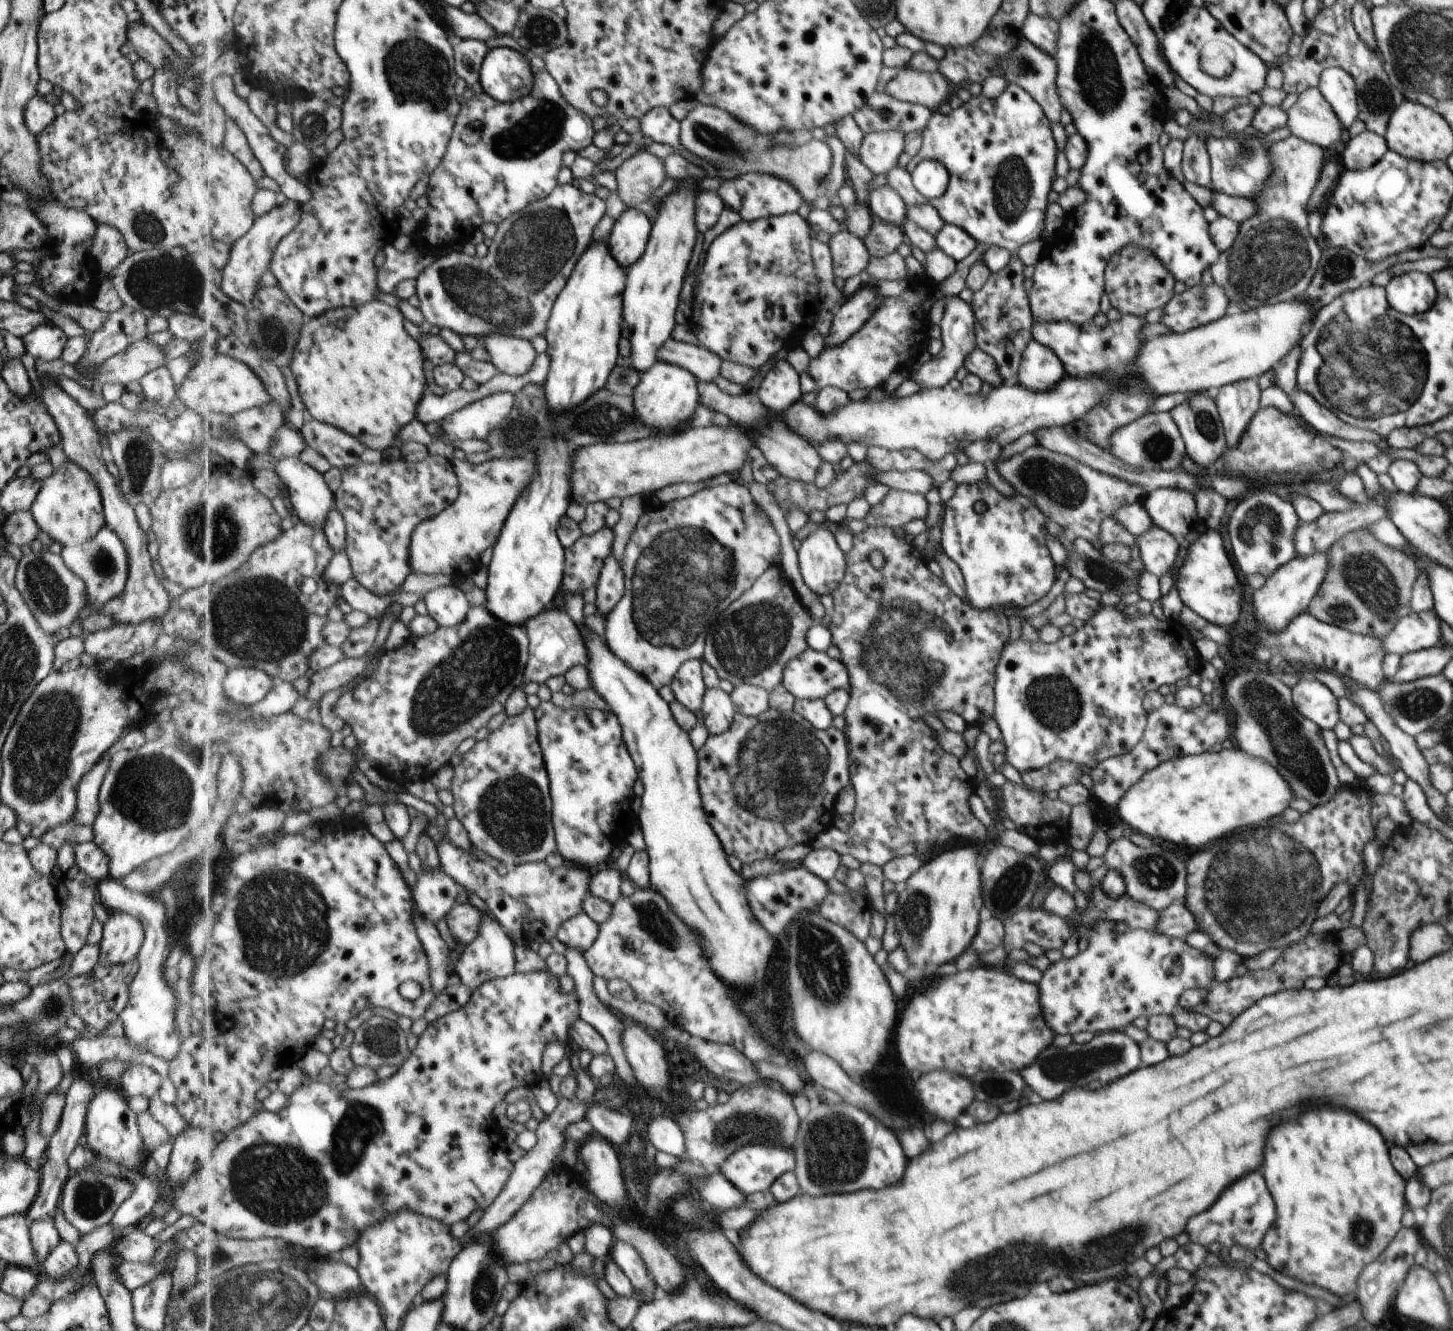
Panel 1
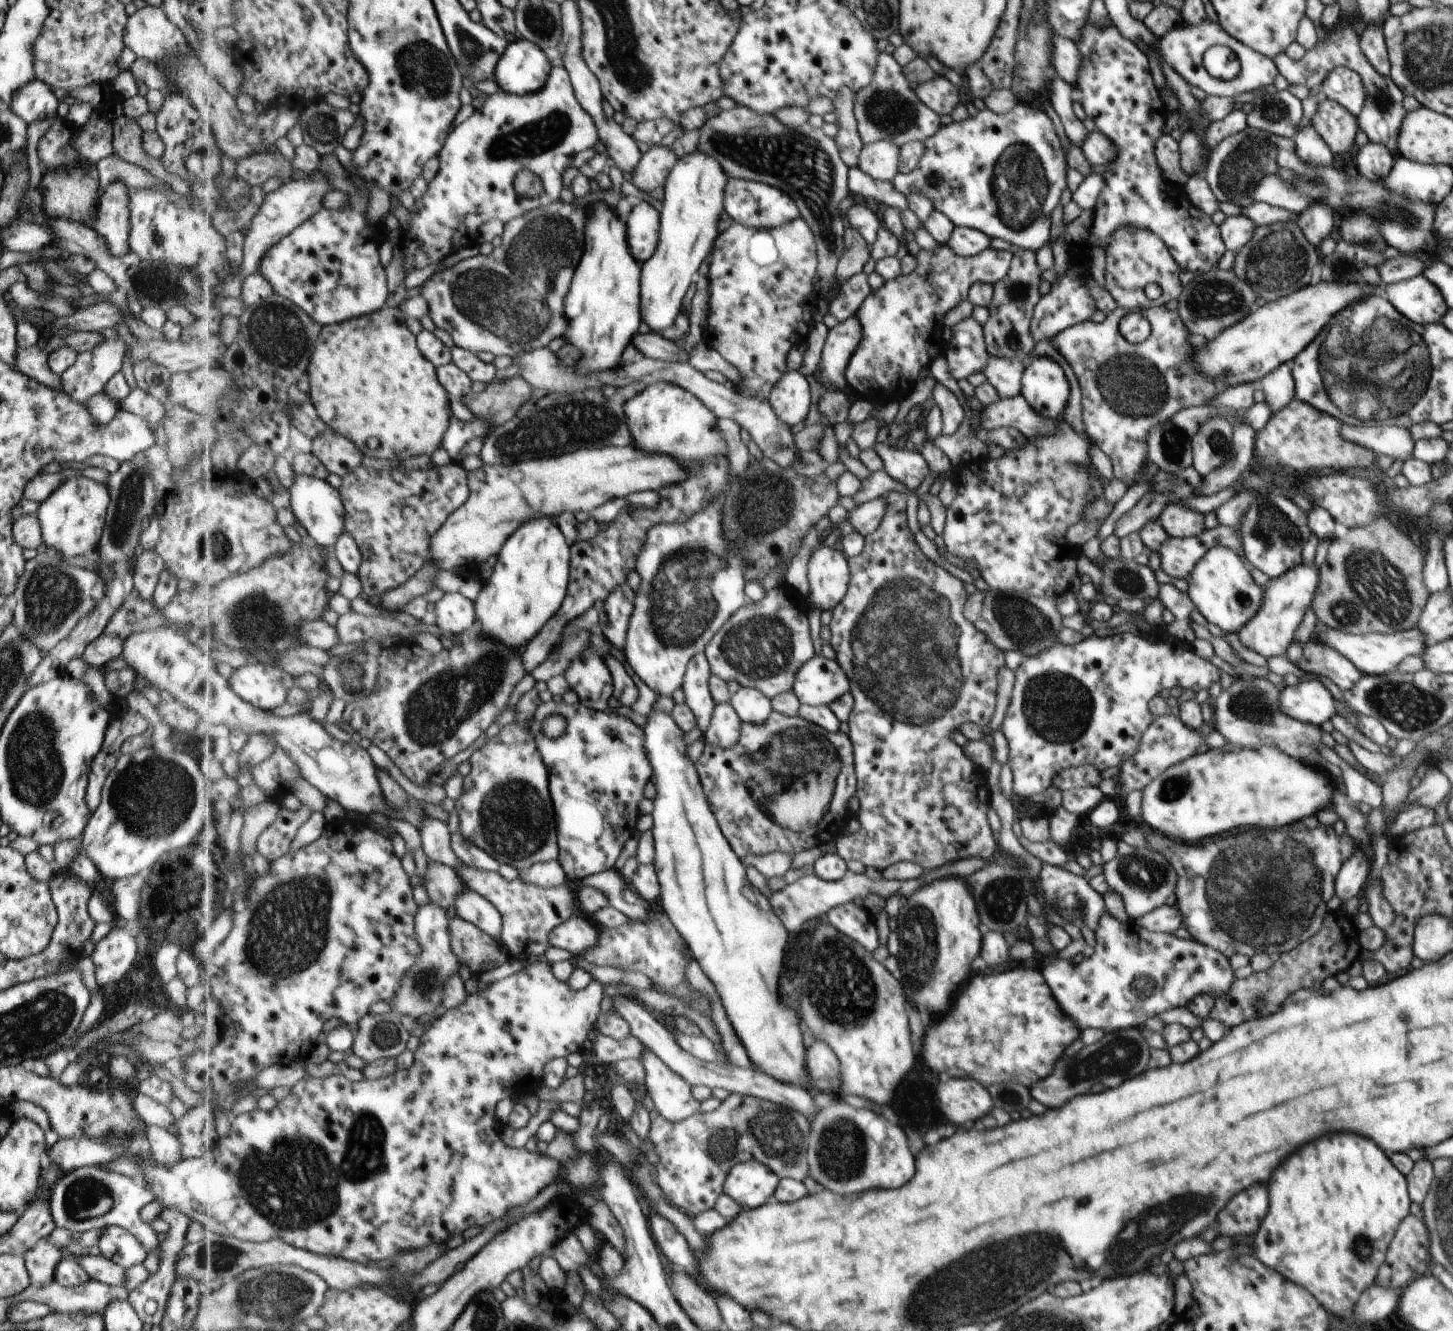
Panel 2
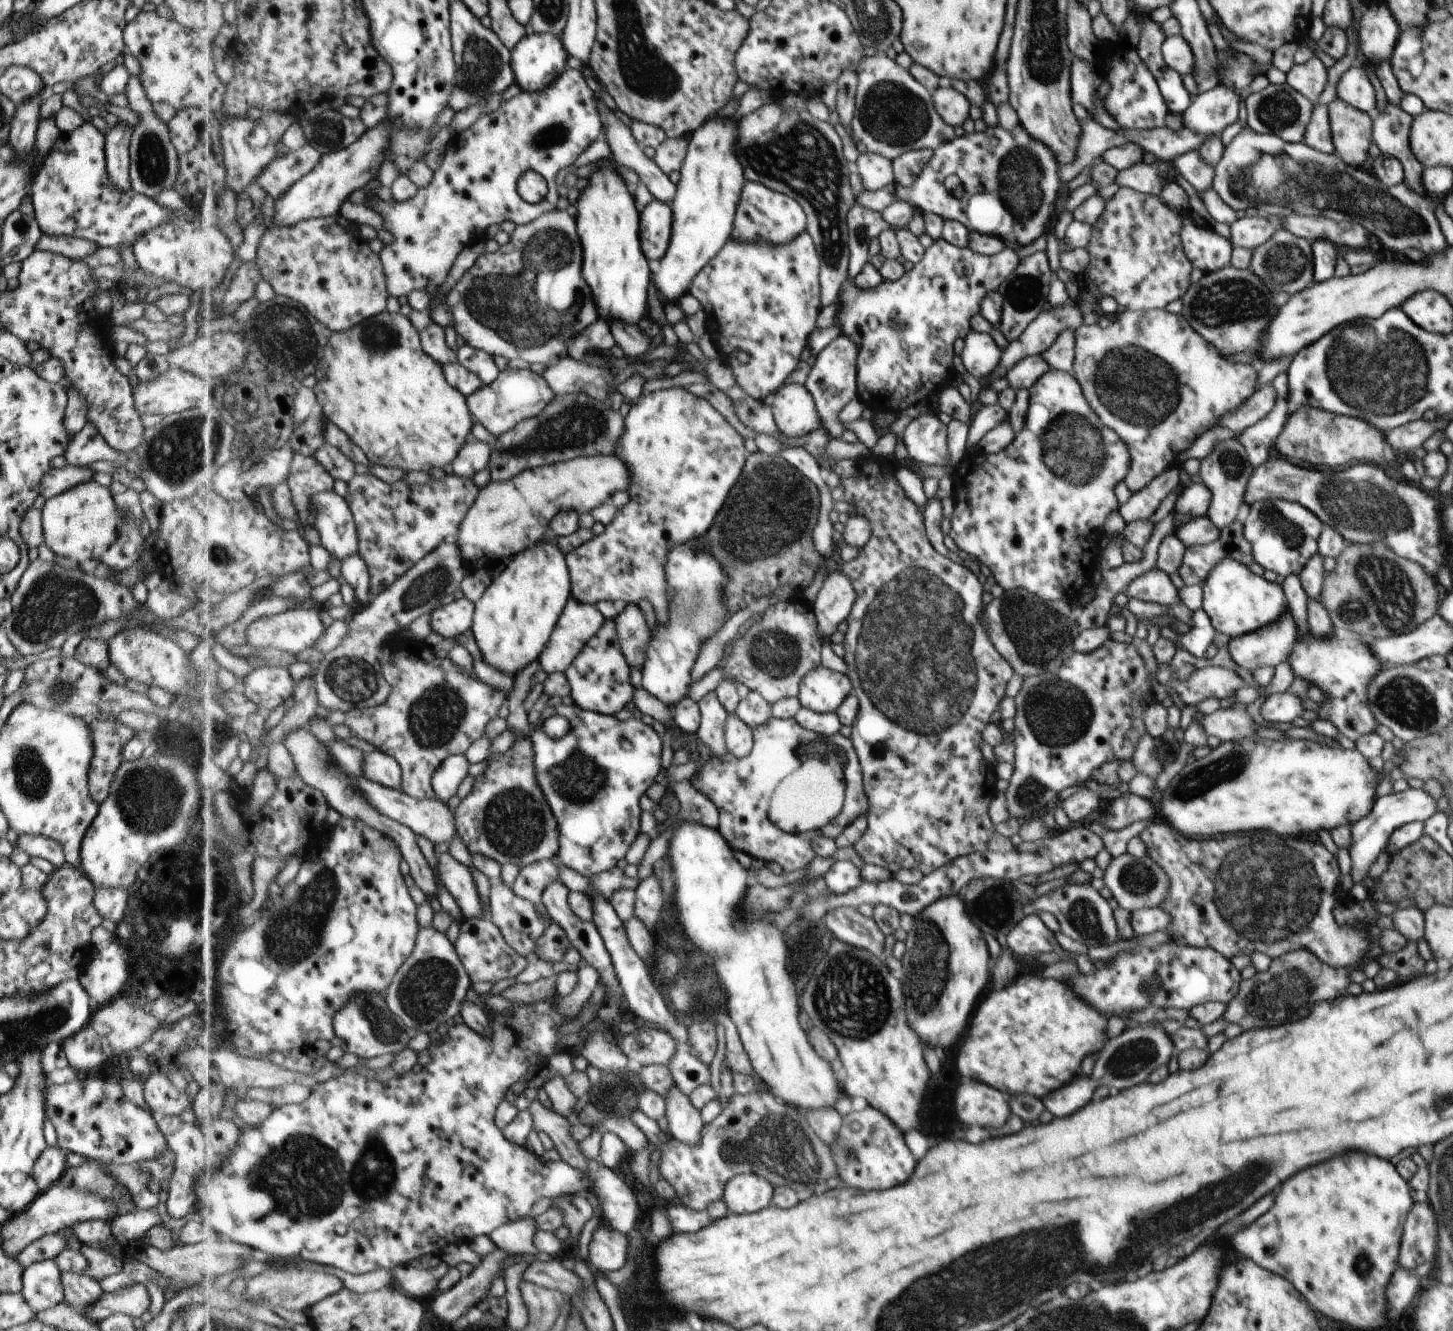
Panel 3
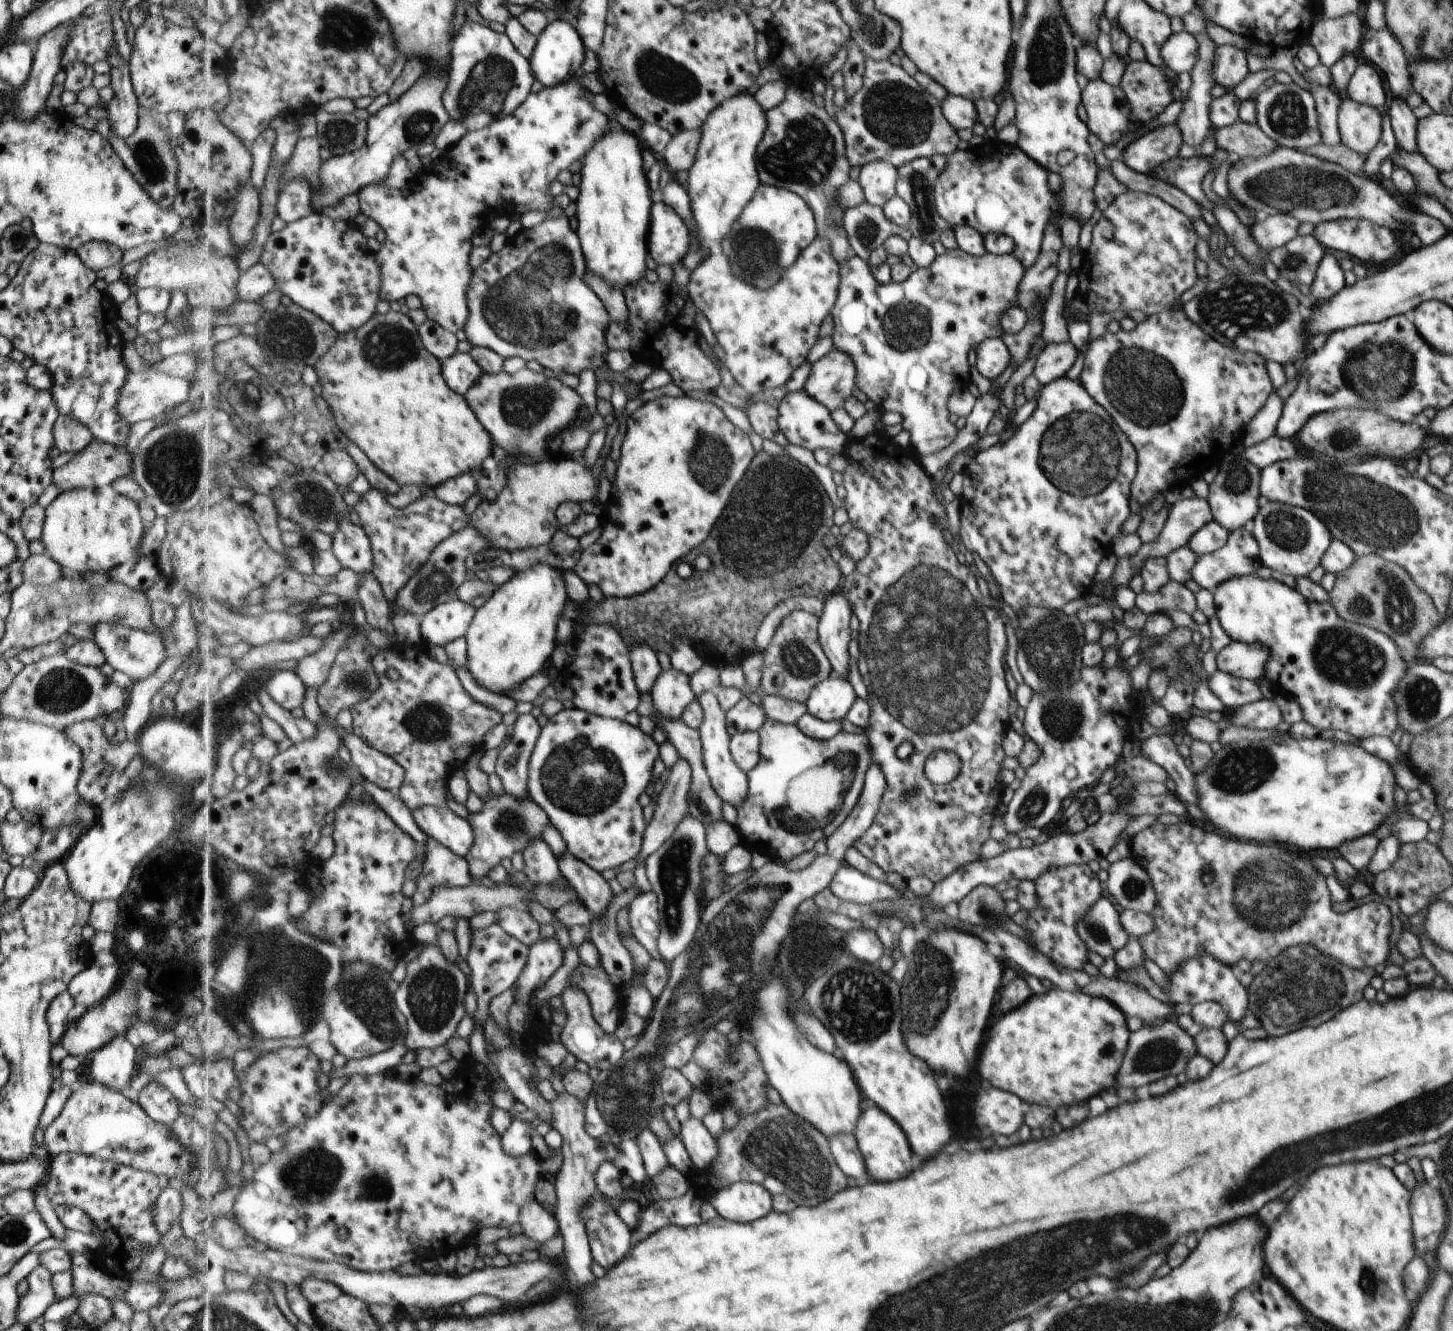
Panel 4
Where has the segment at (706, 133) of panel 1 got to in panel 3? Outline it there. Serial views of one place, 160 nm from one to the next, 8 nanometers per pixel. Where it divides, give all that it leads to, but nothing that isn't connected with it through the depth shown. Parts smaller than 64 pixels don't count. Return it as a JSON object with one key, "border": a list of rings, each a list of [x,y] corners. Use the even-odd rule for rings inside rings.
{"border":[[[768,103],[757,112],[747,114],[736,122],[739,126],[739,142],[737,142],[737,158],[742,162],[745,178],[756,181],[772,190],[791,196],[801,203],[808,215],[807,231],[818,246],[821,255],[822,286],[821,307],[827,308],[841,298],[842,288],[849,277],[850,234],[848,215],[856,204],[856,197],[850,184],[853,166],[845,160],[843,140],[834,126],[821,122],[809,110],[799,114],[797,110],[785,110],[779,103]]]}

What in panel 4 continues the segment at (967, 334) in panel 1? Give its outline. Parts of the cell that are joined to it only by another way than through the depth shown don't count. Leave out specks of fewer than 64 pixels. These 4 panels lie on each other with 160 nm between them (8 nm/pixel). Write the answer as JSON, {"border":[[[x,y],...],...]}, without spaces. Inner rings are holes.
{"border":[[[1001,338],[986,339],[976,350],[976,369],[987,380],[997,378],[1009,364],[1006,343]]]}

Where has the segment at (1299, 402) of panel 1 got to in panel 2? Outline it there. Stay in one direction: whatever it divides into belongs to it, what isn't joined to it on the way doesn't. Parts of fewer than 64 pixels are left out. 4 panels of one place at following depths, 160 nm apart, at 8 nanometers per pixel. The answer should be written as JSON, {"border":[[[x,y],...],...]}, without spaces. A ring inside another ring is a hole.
{"border":[[[1341,424],[1339,436],[1347,442],[1363,446],[1373,454],[1387,455],[1399,461],[1407,460],[1412,456],[1413,440],[1409,430],[1395,425],[1370,424],[1358,425]]]}

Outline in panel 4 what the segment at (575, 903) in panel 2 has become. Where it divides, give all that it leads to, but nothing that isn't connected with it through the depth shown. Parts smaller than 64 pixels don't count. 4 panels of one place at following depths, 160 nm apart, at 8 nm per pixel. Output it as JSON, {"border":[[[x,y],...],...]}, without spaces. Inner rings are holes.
{"border":[[[507,906],[499,910],[499,926],[517,940],[521,940],[526,946],[534,946],[535,942],[541,938],[539,936],[539,922],[526,912],[523,908]]]}

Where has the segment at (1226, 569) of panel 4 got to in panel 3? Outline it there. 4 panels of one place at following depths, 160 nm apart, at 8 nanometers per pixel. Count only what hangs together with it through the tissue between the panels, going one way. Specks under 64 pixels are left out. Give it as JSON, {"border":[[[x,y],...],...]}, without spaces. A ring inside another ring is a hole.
{"border":[[[1231,522],[1226,528],[1219,529],[1219,537],[1209,544],[1201,544],[1196,546],[1185,547],[1181,564],[1177,568],[1177,574],[1186,586],[1199,585],[1207,574],[1210,574],[1211,568],[1215,568],[1223,558],[1233,557],[1233,560],[1242,563],[1244,566],[1249,566],[1254,562],[1253,556],[1250,554],[1251,544],[1247,543],[1246,538],[1242,533],[1241,522]]]}

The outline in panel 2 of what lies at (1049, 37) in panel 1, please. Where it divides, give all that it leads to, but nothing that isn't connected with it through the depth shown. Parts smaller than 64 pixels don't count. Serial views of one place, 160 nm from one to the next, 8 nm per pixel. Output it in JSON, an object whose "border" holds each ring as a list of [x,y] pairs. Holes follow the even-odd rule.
{"border":[[[1051,32],[1051,67],[1053,72],[1071,87],[1077,80],[1077,68],[1081,64],[1078,48],[1071,40]]]}

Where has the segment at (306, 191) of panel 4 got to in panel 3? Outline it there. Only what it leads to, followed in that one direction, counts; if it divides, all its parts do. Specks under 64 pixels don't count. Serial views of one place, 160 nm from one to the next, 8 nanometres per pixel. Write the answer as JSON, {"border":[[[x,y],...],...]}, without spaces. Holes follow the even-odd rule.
{"border":[[[303,146],[297,152],[277,156],[255,182],[274,200],[287,194],[287,190],[321,161],[322,155],[313,146]]]}

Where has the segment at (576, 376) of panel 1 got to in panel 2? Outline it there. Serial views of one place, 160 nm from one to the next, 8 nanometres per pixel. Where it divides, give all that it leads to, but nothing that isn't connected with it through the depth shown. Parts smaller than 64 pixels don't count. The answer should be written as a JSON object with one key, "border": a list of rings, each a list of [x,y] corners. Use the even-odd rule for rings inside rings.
{"border":[[[597,202],[591,206],[591,216],[585,228],[586,252],[573,276],[571,294],[567,294],[567,318],[571,318],[571,330],[567,330],[567,340],[583,348],[581,350],[583,360],[579,362],[579,366],[583,366],[581,370],[585,370],[585,366],[589,366],[591,370],[607,370],[619,364],[625,346],[632,344],[633,334],[639,332],[639,326],[643,322],[641,314],[642,264],[637,262],[635,256],[631,254],[631,248],[627,242],[627,224],[615,214],[615,209],[609,208],[605,202]]]}

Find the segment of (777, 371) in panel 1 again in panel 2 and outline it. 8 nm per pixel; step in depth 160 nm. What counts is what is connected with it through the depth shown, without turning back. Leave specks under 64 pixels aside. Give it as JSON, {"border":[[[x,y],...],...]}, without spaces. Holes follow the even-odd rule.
{"border":[[[801,370],[785,372],[785,376],[775,384],[768,400],[781,422],[789,426],[803,424],[813,406],[811,384]]]}

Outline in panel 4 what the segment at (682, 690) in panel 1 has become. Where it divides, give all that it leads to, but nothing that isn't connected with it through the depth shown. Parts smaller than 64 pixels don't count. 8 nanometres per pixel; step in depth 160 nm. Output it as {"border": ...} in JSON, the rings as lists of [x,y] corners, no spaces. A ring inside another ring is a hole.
{"border":[[[707,691],[697,697],[705,711],[704,723],[701,725],[702,747],[704,750],[704,763],[707,767],[711,782],[719,796],[733,807],[740,807],[750,796],[750,778],[746,771],[735,762],[730,749],[732,736],[727,726],[726,711],[719,702],[714,691]]]}

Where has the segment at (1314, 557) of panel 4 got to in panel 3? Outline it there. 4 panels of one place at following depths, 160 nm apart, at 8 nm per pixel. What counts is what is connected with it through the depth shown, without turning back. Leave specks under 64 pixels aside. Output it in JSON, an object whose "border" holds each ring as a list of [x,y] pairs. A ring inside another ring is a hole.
{"border":[[[1280,499],[1259,500],[1248,506],[1242,517],[1242,533],[1251,544],[1250,554],[1254,562],[1273,576],[1299,575],[1310,561],[1318,546],[1322,523],[1309,510],[1298,503]]]}

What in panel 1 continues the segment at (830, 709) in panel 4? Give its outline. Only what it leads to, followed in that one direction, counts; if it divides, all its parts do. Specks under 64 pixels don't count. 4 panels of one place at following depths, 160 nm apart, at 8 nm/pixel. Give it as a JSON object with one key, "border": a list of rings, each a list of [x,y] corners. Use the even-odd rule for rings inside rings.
{"border":[[[811,648],[787,664],[782,684],[797,700],[825,699],[838,689],[851,692],[849,668],[842,661],[827,656],[826,652]]]}

